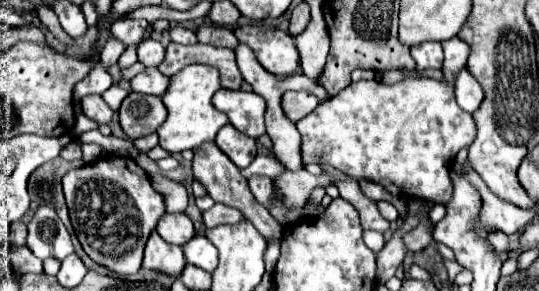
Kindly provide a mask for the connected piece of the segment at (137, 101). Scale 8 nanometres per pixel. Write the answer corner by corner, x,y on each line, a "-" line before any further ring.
131,92
119,108
119,122
123,132
131,140
137,140
141,136
153,134
165,122
165,114
167,108
163,106
161,98

